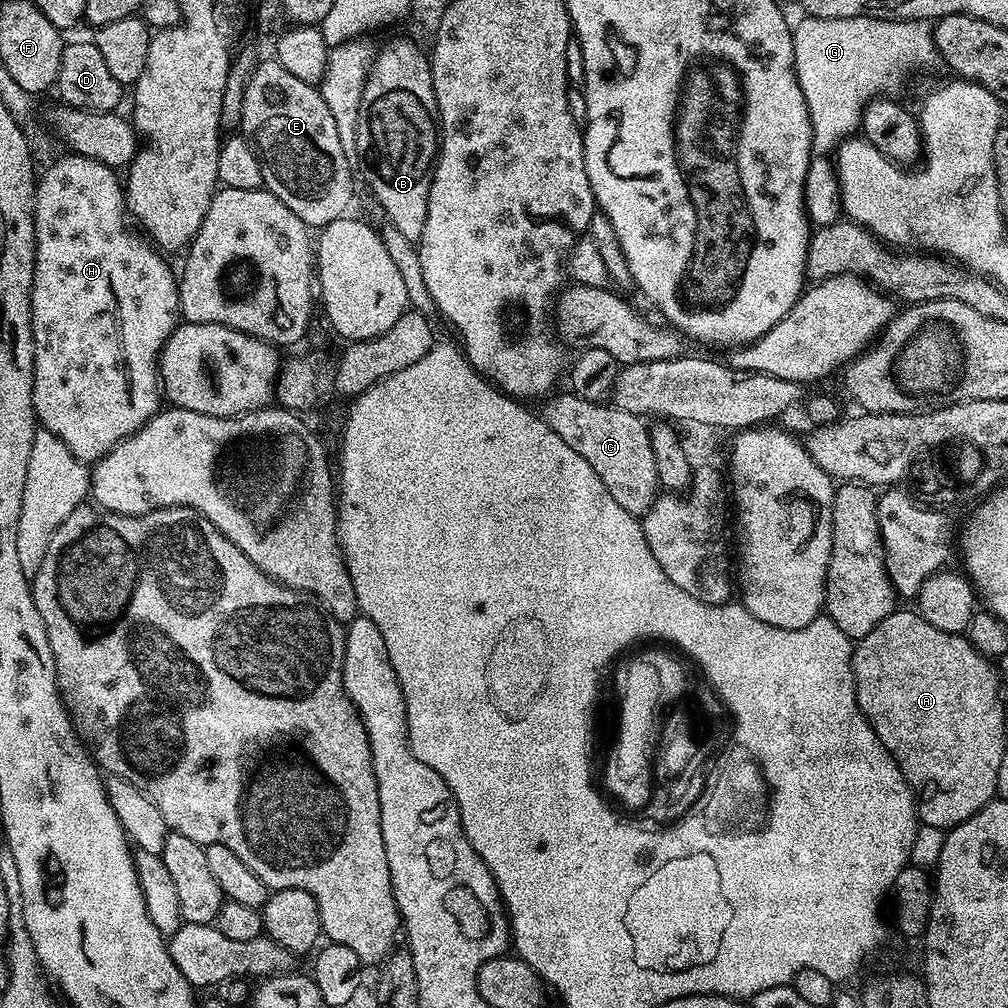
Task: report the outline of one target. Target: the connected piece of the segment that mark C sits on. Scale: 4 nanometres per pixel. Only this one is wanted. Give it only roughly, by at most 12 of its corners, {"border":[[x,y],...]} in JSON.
{"border":[[575,394],[544,420],[640,518],[658,495],[649,425]]}

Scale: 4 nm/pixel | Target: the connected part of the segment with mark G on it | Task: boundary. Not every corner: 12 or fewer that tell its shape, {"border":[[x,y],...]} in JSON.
{"border":[[927,20],[792,28],[812,144],[836,148],[864,107],[937,63]]}

